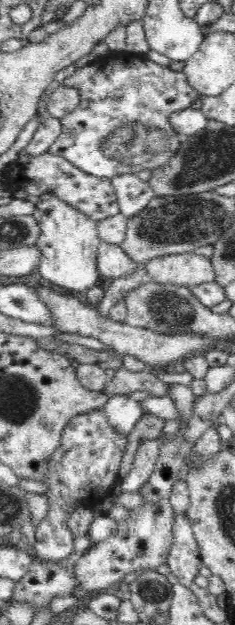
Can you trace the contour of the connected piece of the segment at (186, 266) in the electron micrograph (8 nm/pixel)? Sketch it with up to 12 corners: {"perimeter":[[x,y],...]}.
{"perimeter":[[194,252],[153,258],[150,281],[185,287],[215,281]]}

